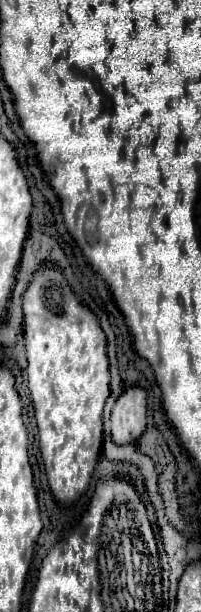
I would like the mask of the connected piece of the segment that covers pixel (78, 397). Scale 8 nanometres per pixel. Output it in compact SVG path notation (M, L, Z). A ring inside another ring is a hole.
M45 265L39 267L29 289L25 291L25 353L27 353L27 375L29 389L35 405L35 419L39 425L39 443L43 465L47 471L49 487L53 497L61 505L75 503L87 489L97 467L97 459L101 455L103 443L103 407L109 397L109 359L107 359L107 339L97 321L97 317L81 305L81 301L71 291L63 273Z

